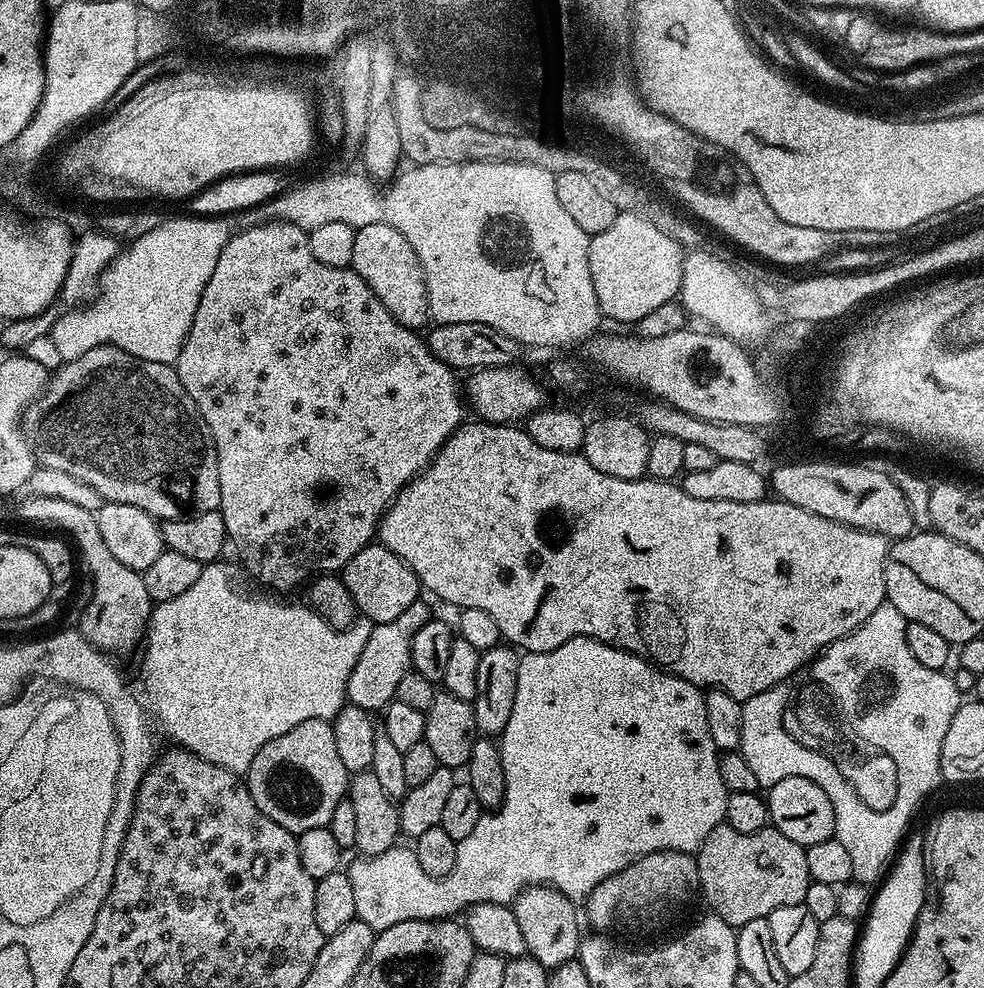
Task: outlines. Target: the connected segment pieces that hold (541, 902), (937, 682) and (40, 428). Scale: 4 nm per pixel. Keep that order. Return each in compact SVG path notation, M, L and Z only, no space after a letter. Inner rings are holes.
M538 884L525 888L510 907L518 920L519 929L522 930L527 951L543 968L551 970L562 966L562 962L577 959L582 939L582 916L581 913L580 916L576 913L577 905L566 898L566 894L547 884Z
M882 603L878 610L874 610L874 614L870 614L870 618L866 618L866 622L862 622L862 626L854 629L849 636L838 638L828 645L810 665L816 676L828 680L829 685L834 686L834 694L838 697L838 703L844 704L844 712L852 712L852 724L856 724L856 728L860 728L860 732L864 732L864 736L868 736L872 744L888 748L888 752L896 756L896 764L900 764L900 800L896 800L896 808L888 808L884 816L870 816L870 808L864 808L864 804L853 795L852 788L848 788L848 784L844 784L844 780L836 776L836 768L832 768L828 760L820 760L820 754L813 755L805 748L795 748L795 743L788 739L780 726L780 711L786 703L786 686L783 683L775 684L770 690L762 690L762 694L754 694L754 698L743 701L742 742L738 751L744 756L751 772L765 789L773 788L775 784L782 782L782 778L795 776L818 782L818 786L826 790L826 798L830 798L834 806L838 839L842 846L846 846L846 850L850 850L850 862L854 862L852 875L859 883L869 886L881 879L882 873L897 855L898 842L905 839L909 831L908 823L911 822L916 807L935 790L936 783L941 783L942 738L946 738L946 730L962 703L962 693L947 671L926 670L922 662L914 659L910 646L906 646L906 626L909 622L902 614L898 614L898 610L894 610L892 604Z
M109 344L98 346L94 350L86 350L82 358L65 360L59 365L57 372L53 371L48 377L48 385L43 392L24 409L22 427L24 439L32 445L32 452L36 455L37 465L50 470L62 470L65 474L72 474L78 482L86 482L86 486L94 486L105 502L126 502L130 506L138 506L146 510L157 521L183 520L186 516L195 516L202 512L214 512L220 507L220 487L218 486L218 454L212 441L210 430L198 410L198 406L186 394L182 382L178 378L175 367L162 362L146 362L124 352L121 348L114 348Z

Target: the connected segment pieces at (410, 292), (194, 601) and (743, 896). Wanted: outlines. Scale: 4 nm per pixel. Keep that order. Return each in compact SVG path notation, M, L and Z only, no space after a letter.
M370 222L366 226L357 228L354 238L354 258L350 267L363 278L366 286L378 298L378 302L382 302L382 306L399 324L420 330L423 329L424 323L429 323L428 291L424 281L424 271L418 262L418 254L414 254L414 246L410 246L410 242L406 242L406 238L402 238L402 234L394 230L394 226L383 222Z
M213 562L204 565L202 574L198 574L198 582L194 582L194 586L190 586L190 590L185 590L183 594L178 594L178 598L170 598L170 602L162 602L156 604L152 609L152 617L148 620L148 627L146 629L146 635L142 641L142 653L144 652L144 661L140 664L140 674L144 682L144 688L148 691L148 700L152 703L152 708L156 711L157 716L161 722L164 723L164 732L173 740L173 745L179 746L181 749L193 752L196 756L201 756L204 760L209 760L215 764L219 764L225 768L229 768L230 771L237 774L247 773L250 762L254 762L254 754L258 754L258 750L262 750L262 746L266 746L266 742L270 742L274 738L278 738L282 734L286 734L286 730L294 730L294 726L302 726L302 722L310 722L311 720L326 720L333 721L336 719L336 715L340 713L340 709L344 707L346 703L346 682L350 678L350 670L354 670L354 666L358 662L358 654L362 654L362 646L366 646L366 638L370 638L370 634L373 630L373 623L367 618L358 618L353 622L351 627L347 630L341 630L338 628L330 627L326 621L320 617L320 615L312 609L311 606L305 606L300 604L283 604L280 600L267 600L264 596L247 596L244 592L235 592L232 589L232 572L224 565L224 562Z
M727 822L719 824L717 828L710 830L710 834L706 834L700 851L694 856L700 879L699 891L704 891L704 896L712 907L709 909L733 926L754 922L754 918L766 918L774 910L778 910L778 906L802 904L810 883L804 850L801 844L790 842L786 834L771 826L754 834L742 834L730 827Z

